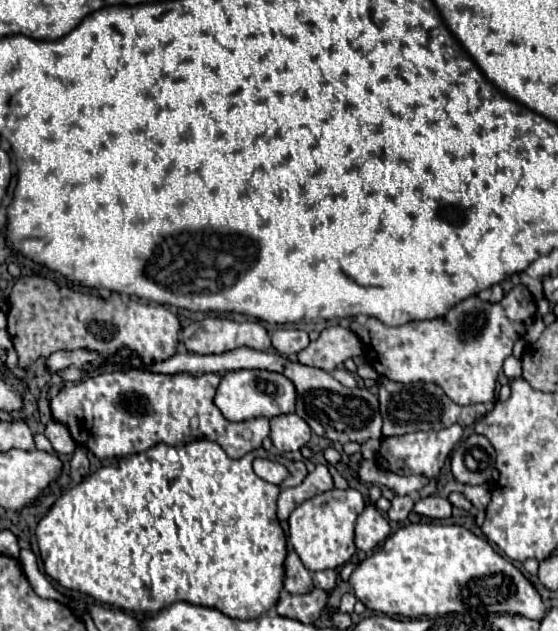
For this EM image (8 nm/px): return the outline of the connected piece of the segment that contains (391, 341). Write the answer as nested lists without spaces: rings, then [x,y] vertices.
[[[516,285],[500,303],[490,305],[478,297],[468,297],[442,319],[410,321],[400,327],[388,327],[368,317],[366,323],[352,323],[352,331],[360,337],[368,363],[384,377],[414,383],[434,381],[458,405],[488,403],[494,397],[496,377],[502,363],[512,355],[514,343],[526,333],[536,315],[536,301],[526,285]]]

